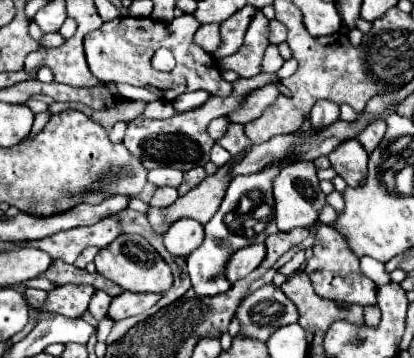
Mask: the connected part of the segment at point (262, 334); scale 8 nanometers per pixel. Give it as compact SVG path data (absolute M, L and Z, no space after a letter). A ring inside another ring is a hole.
M263 285L249 293L237 309L241 333L259 341L267 341L279 327L297 323L299 311L279 287Z

